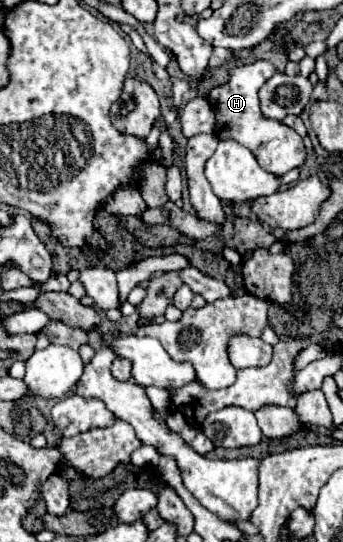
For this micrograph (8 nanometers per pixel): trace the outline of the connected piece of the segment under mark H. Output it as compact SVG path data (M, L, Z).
M256 60L246 66L236 66L228 74L228 82L212 88L206 96L206 100L212 104L212 108L216 112L216 132L214 134L218 136L218 140L236 140L238 144L242 144L256 156L258 164L266 172L282 176L288 170L304 164L306 150L304 150L302 138L292 128L288 128L286 124L282 124L278 120L266 118L260 110L258 90L262 88L262 84L268 78L272 78L274 72L276 72L276 68L268 60Z

